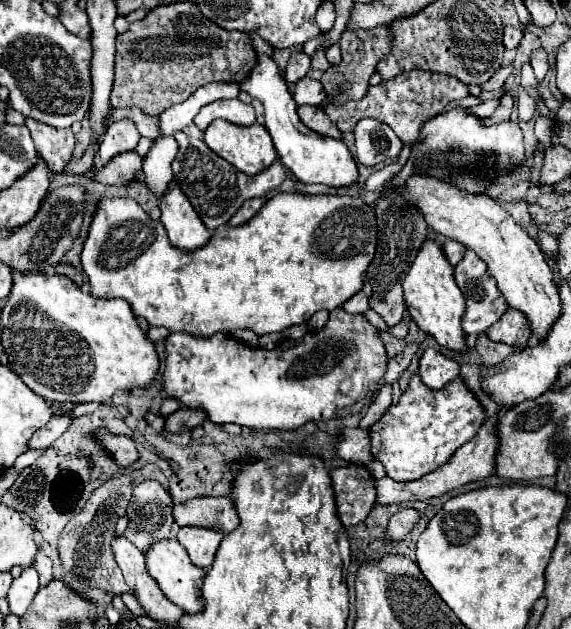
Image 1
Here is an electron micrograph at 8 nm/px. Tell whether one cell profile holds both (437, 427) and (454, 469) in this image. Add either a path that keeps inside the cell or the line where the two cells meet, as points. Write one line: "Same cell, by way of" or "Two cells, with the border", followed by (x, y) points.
Two cells, with the border (416, 480), (421, 479), (424, 475), (435, 471), (444, 463), (447, 463), (450, 457), (462, 445), (465, 445), (474, 438), (480, 427)

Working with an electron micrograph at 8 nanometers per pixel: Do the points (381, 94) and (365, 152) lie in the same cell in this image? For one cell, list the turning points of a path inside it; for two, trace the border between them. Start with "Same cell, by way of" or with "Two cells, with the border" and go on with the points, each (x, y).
Two cells, with the border (353, 132), (362, 119), (371, 117), (388, 124), (405, 146)

